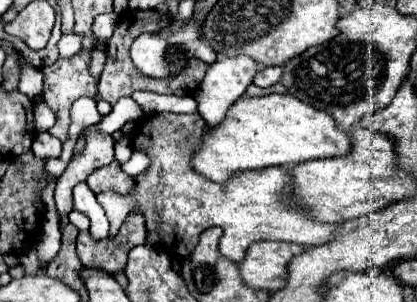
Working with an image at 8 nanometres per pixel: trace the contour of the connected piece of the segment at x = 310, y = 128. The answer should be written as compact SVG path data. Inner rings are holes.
M267 94L235 102L223 120L223 126L215 126L207 138L203 138L203 146L197 150L193 166L209 180L227 182L245 170L297 166L307 160L345 156L347 152L351 152L351 136L341 130L327 112L307 106L291 94Z

